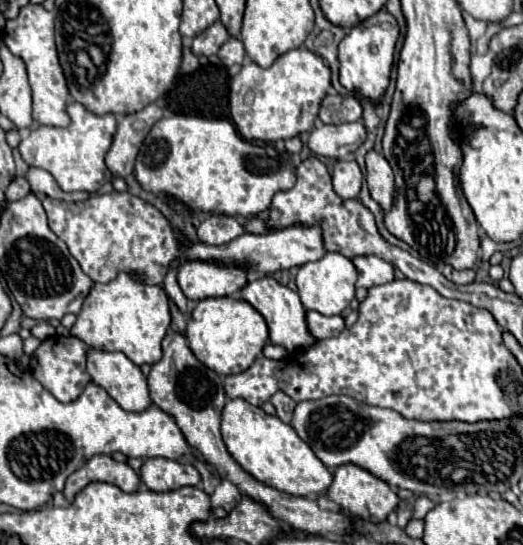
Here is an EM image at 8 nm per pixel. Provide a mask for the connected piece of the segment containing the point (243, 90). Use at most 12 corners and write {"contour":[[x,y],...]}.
{"contour":[[298,47],[244,63],[230,113],[244,139],[314,129],[330,67]]}

